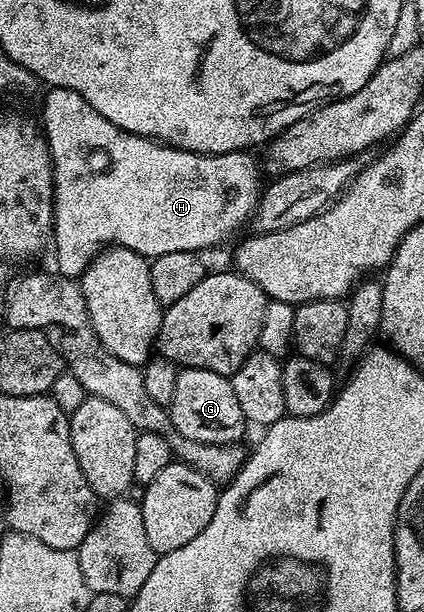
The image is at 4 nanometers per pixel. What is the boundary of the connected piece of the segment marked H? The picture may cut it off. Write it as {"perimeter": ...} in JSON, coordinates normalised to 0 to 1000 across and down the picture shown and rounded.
{"perimeter":[[[156,142],[134,145],[116,144],[104,158],[104,173],[94,178],[92,196],[99,199],[99,216],[106,230],[113,232],[113,245],[123,255],[123,304],[127,306],[127,325],[123,327],[123,384],[120,395],[132,400],[130,444],[149,453],[186,456],[203,443],[203,436],[226,422],[229,413],[248,404],[285,400],[307,410],[344,422],[392,417],[401,410],[448,410],[472,413],[481,407],[500,407],[526,394],[538,394],[566,373],[583,369],[594,359],[594,350],[604,345],[604,333],[613,328],[618,314],[618,276],[594,258],[597,252],[585,247],[564,250],[460,250],[436,243],[415,243],[406,237],[392,237],[354,224],[328,224],[250,194],[250,188],[231,188],[184,149],[165,149]]]}

